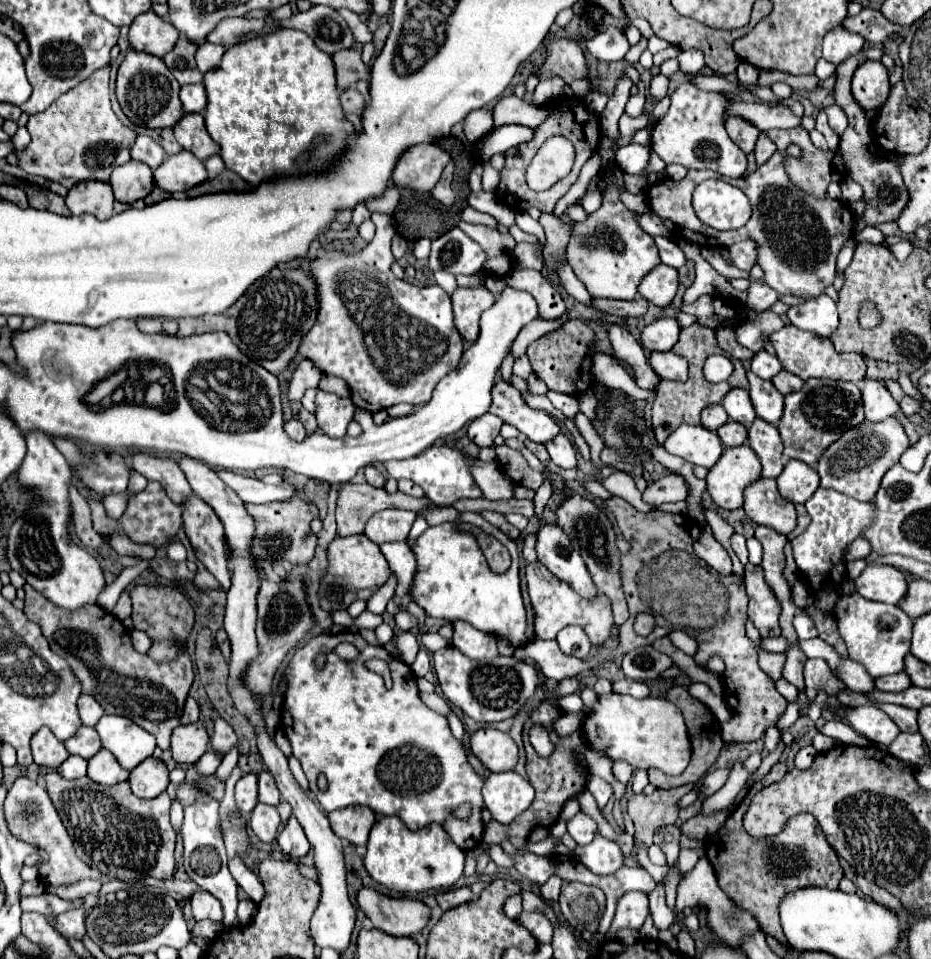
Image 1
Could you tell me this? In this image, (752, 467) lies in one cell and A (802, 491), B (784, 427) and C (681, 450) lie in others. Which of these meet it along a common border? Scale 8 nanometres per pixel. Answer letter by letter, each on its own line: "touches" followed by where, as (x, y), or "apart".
A: apart
B: apart
C: touches (718, 458)

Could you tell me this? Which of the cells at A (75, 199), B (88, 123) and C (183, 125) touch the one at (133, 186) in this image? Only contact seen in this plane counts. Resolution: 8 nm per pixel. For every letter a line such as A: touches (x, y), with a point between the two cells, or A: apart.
A: touches (112, 191)
B: touches (117, 167)
C: apart

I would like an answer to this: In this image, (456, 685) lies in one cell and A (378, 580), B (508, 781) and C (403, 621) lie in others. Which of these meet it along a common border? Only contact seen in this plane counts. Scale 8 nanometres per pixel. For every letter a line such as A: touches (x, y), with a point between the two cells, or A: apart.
A: apart
B: apart
C: apart

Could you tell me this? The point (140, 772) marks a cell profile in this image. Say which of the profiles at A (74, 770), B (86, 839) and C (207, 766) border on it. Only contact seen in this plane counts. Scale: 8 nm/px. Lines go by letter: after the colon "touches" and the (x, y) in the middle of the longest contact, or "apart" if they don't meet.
A: apart
B: touches (142, 797)
C: apart

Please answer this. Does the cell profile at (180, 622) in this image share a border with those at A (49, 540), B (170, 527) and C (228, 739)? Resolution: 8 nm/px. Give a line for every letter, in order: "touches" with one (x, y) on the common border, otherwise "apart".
A: apart
B: apart
C: apart

